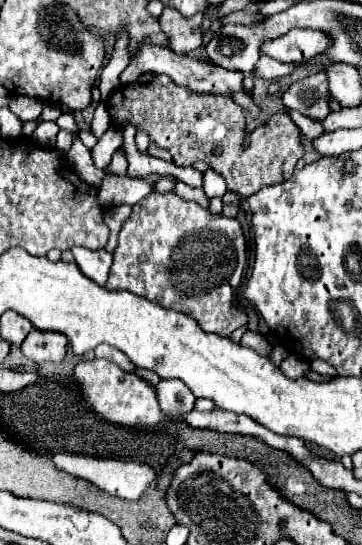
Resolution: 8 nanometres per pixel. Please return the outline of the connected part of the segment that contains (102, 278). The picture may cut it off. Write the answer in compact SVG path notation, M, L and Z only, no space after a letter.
M74 246L72 252L74 252L78 268L88 278L92 278L96 284L104 286L106 280L108 280L110 266L112 266L112 254L106 252L106 250L88 250L88 248L82 248L82 246Z

